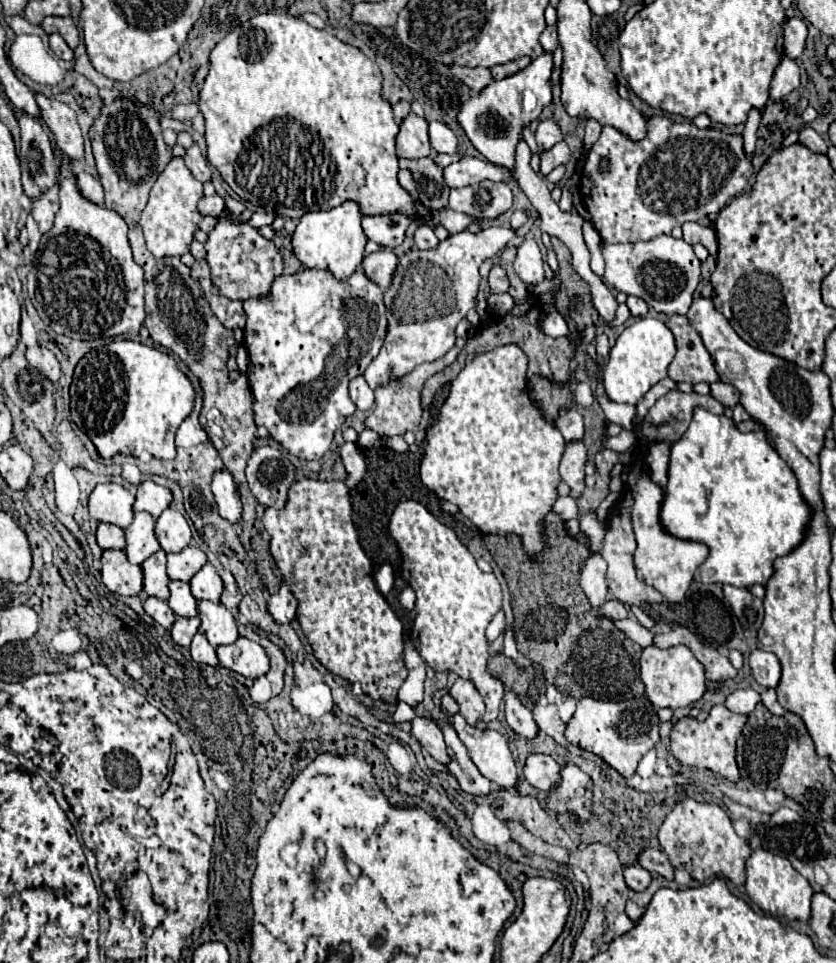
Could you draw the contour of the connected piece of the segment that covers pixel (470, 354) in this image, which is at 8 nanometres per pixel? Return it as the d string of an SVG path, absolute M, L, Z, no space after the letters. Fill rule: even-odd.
M510 246L506 248L502 254L500 254L500 266L506 268L508 272L508 280L510 280L510 294L512 298L516 300L516 306L512 308L512 312L508 312L506 316L492 316L490 318L490 324L484 326L482 330L476 328L474 336L468 338L468 344L466 348L460 352L460 356L456 358L456 362L448 368L444 368L442 372L434 374L426 384L424 384L424 390L422 390L422 406L426 408L430 402L432 402L432 396L436 394L436 390L450 382L462 368L464 368L464 360L472 360L476 356L476 348L496 348L496 346L506 346L506 344L516 344L524 350L524 354L528 356L530 364L528 364L528 378L532 374L540 374L540 376L546 376L548 380L554 380L554 382L566 382L568 376L572 376L572 370L568 368L572 358L574 358L574 348L570 344L568 338L550 338L546 334L540 332L538 328L538 304L532 296L528 296L526 292L526 284L516 276L514 268L512 268L512 262L514 262L514 256L516 256L516 248Z

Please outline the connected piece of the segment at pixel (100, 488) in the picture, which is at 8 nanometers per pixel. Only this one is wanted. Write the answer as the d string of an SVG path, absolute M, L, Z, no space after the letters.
M98 484L90 494L90 516L98 522L108 522L120 528L132 524L134 496L120 484Z

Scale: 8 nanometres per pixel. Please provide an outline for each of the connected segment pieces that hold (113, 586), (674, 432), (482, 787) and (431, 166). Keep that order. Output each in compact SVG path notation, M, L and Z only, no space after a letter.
M122 550L102 552L102 582L106 588L120 596L138 596L142 592L142 568L126 560Z
M670 390L646 414L644 422L640 424L638 440L644 446L656 440L676 442L692 422L694 408L706 408L712 414L724 414L724 406L710 394L700 396L696 392L684 394L678 390Z
M438 722L438 726L442 728L446 744L448 744L448 754L450 754L448 770L452 776L456 776L460 788L468 794L488 796L492 792L492 782L478 772L478 768L474 766L474 762L468 756L466 746L460 742L456 730L446 722Z
M432 156L420 160L399 158L399 168L412 170L418 182L418 198L424 206L432 210L440 210L448 206L448 186L442 178L442 166L432 162Z

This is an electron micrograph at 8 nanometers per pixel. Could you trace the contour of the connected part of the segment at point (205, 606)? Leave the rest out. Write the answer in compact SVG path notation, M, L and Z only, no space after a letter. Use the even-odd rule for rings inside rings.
M200 600L198 618L202 620L198 632L204 634L214 648L220 644L232 644L238 638L236 620L220 602L214 604L208 600Z

